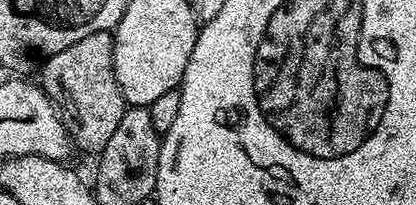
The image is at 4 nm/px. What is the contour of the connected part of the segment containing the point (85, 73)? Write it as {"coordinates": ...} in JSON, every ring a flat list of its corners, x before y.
{"coordinates":[[110,30,82,36,82,40,70,44,70,48,62,48,62,52,44,59,38,70,39,85,43,86,48,99,60,111,60,119,77,151,104,150,126,109,118,80,114,80,112,36,113,31]]}

